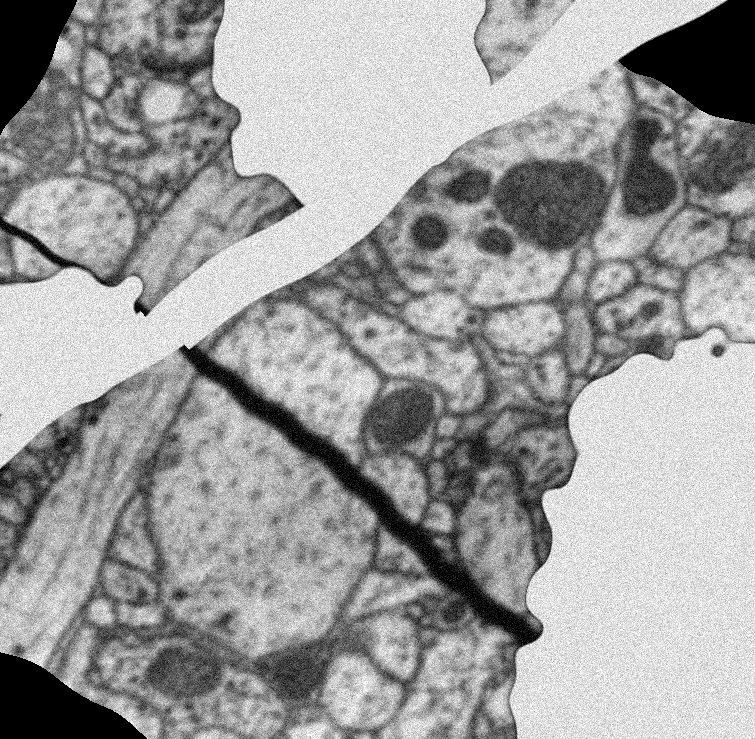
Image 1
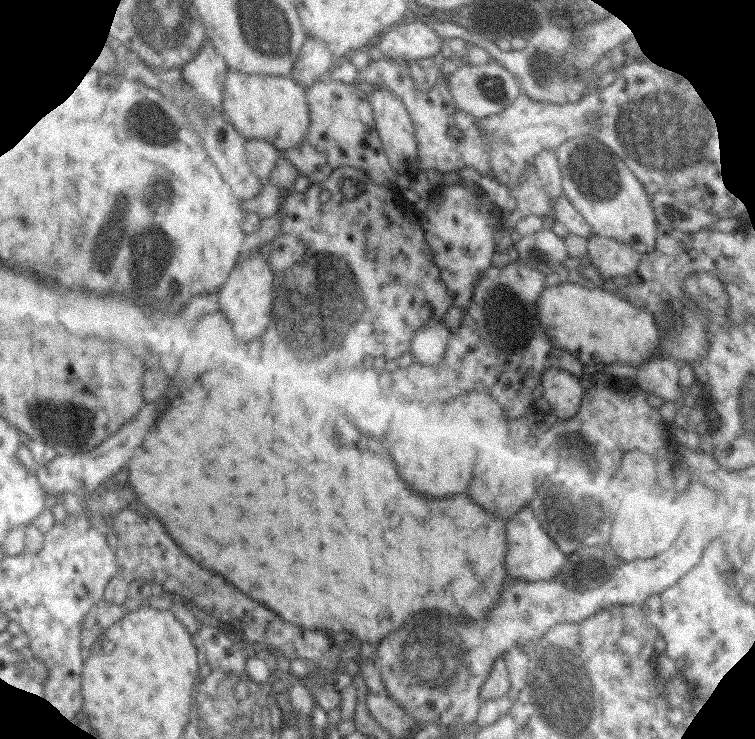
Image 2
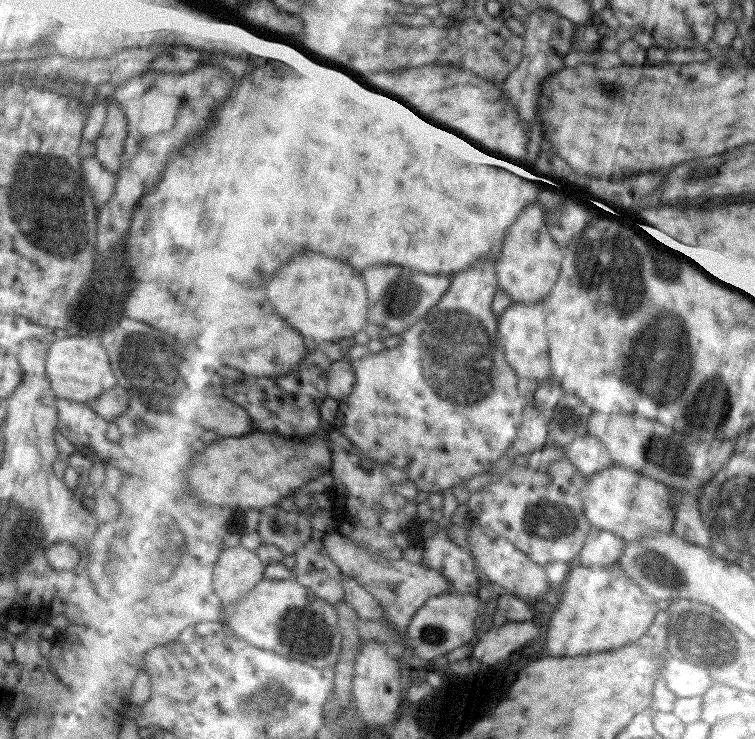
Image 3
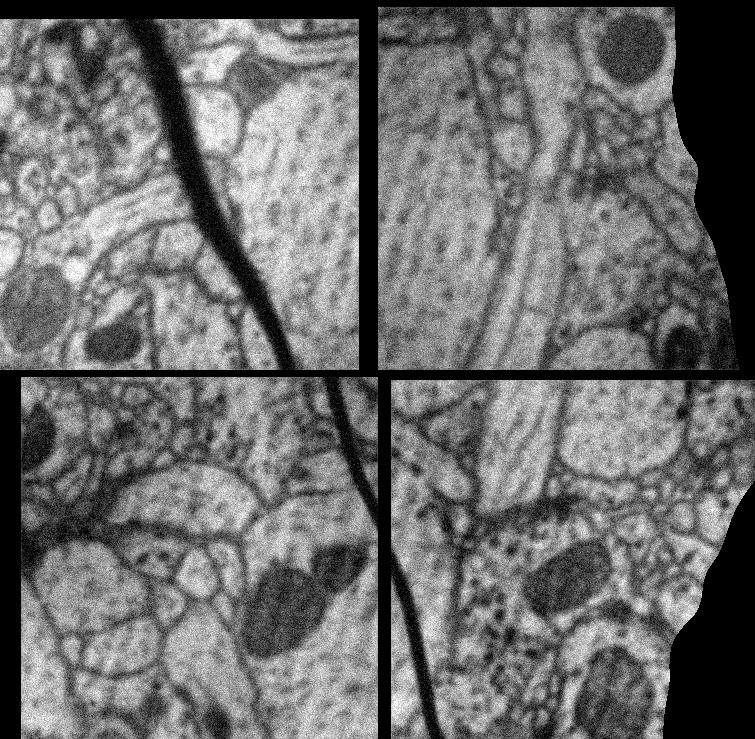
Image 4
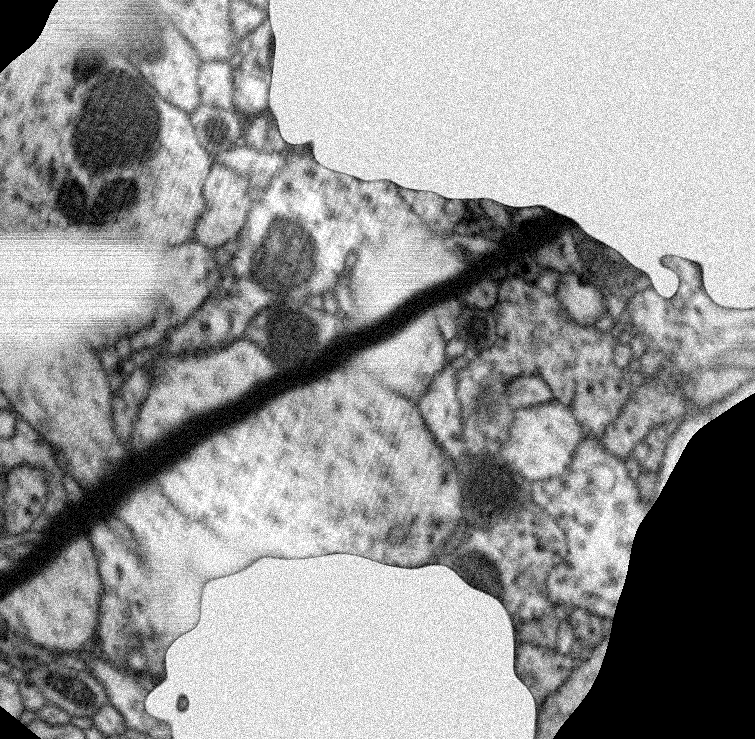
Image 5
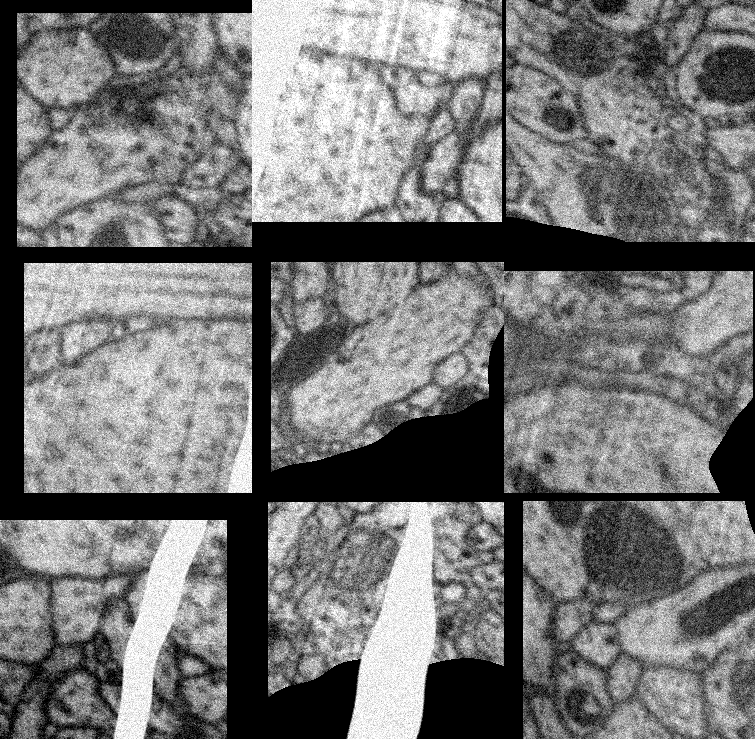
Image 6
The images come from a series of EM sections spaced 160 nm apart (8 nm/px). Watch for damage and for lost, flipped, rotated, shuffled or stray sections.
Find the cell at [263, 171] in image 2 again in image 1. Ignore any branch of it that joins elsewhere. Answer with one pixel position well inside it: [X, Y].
[608, 280]

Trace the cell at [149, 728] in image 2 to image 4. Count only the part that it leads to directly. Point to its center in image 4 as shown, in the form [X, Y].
[626, 410]

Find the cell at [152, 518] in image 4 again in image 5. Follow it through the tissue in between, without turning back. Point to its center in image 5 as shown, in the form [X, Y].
[226, 198]

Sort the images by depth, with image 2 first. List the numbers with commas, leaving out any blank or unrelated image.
2, 3, 5, 1, 6, 4

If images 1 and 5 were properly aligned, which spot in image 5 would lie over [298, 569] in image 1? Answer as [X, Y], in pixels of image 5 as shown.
[400, 458]

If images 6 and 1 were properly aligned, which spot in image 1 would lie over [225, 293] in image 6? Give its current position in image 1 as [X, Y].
[171, 375]

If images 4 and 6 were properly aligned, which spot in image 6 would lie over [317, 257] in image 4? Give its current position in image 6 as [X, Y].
[206, 487]

